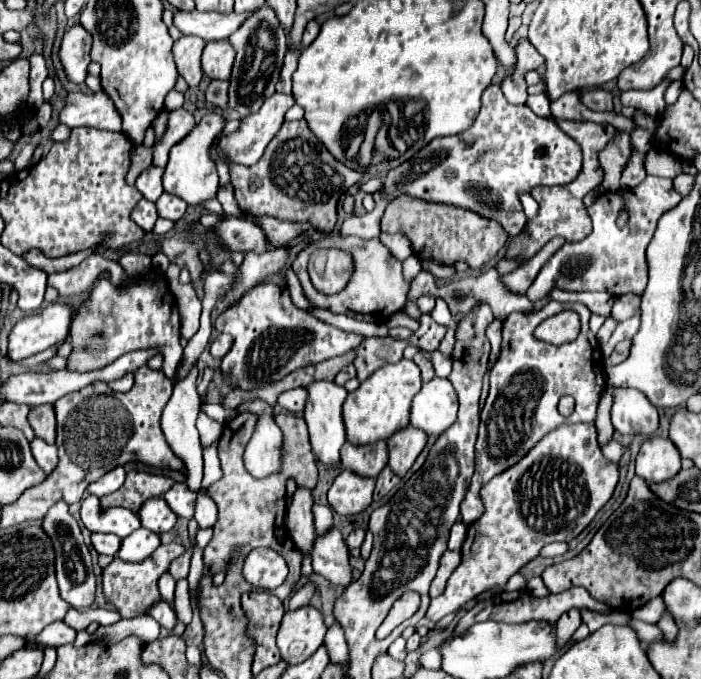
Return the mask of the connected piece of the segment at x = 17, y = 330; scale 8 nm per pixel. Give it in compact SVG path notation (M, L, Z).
M48 304L42 312L24 316L8 337L8 356L20 360L56 346L68 338L72 308L66 304Z

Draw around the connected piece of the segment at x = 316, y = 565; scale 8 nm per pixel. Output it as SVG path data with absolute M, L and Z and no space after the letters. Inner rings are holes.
M332 526L324 538L316 534L316 542L312 544L312 568L314 572L328 578L332 584L348 586L352 582L352 568L348 564L348 548L344 544L342 534Z

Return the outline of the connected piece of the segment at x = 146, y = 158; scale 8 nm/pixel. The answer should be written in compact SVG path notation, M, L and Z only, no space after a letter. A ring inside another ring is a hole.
M134 146L134 150L132 150L132 166L130 166L128 174L126 174L126 182L130 186L134 186L138 174L144 170L144 166L152 164L152 160L150 160L152 158L152 148L153 146L150 148L146 146Z

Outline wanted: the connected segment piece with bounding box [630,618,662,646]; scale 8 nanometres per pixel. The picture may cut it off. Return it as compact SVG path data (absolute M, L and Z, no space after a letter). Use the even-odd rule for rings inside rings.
M630 620L630 626L634 628L634 632L638 634L638 638L640 638L640 642L644 644L644 646L648 646L650 642L654 642L654 640L658 640L658 638L662 638L662 632L660 632L660 628L658 626L654 626L654 624L646 624L646 622L638 622L638 620Z

